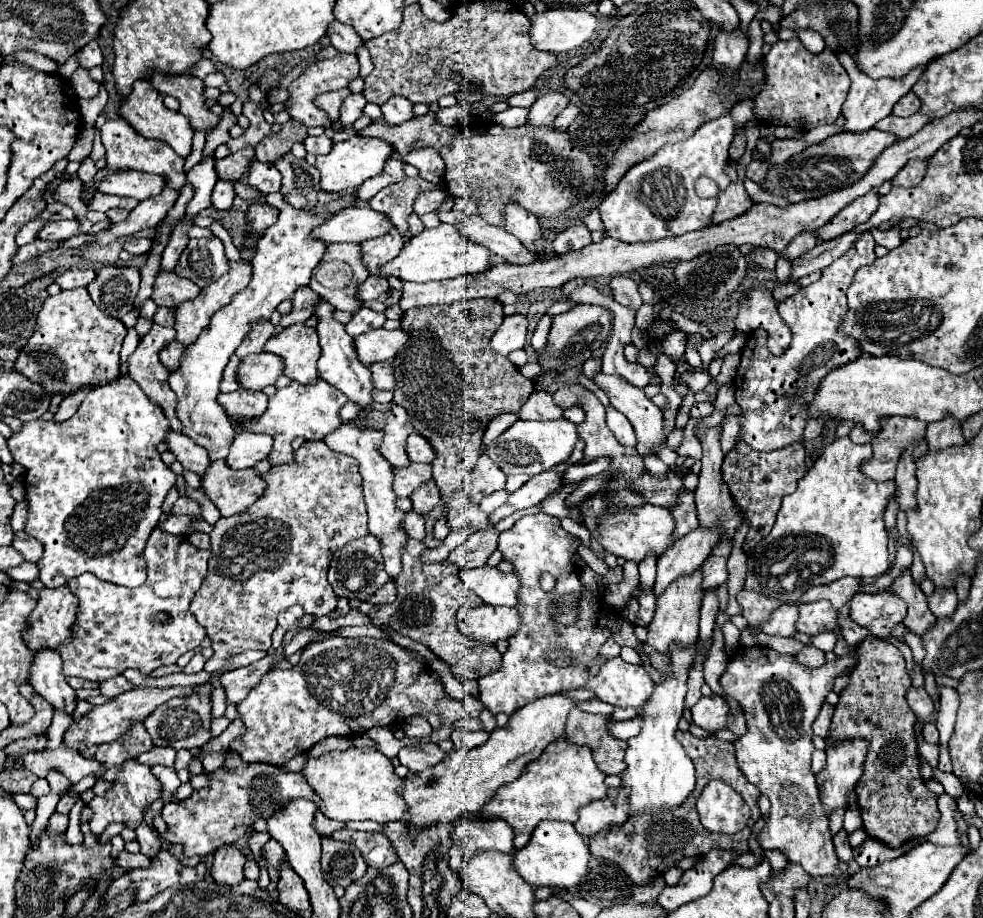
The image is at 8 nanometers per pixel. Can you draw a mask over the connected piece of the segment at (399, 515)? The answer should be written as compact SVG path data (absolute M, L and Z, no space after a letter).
M363 410L355 424L343 424L335 432L327 434L327 438L323 438L323 442L335 452L343 452L343 454L349 454L349 456L357 458L359 474L363 478L363 496L365 496L367 512L369 512L369 532L373 532L381 540L381 554L383 554L383 560L385 560L385 570L387 570L389 576L395 578L401 572L401 566L403 566L401 564L401 552L403 552L405 542L407 542L407 534L399 526L405 512L395 508L397 496L391 490L393 468L377 450L377 444L381 442L383 432L381 430L359 430L359 426L357 426L361 422L361 418L365 418L367 412L369 410Z

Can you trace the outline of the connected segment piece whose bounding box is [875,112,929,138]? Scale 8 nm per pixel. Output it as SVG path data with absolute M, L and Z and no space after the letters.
M917 112L917 114L909 116L909 118L889 116L887 120L881 120L875 128L885 130L885 132L889 132L889 134L895 134L897 138L909 138L909 136L913 136L915 132L919 132L927 122L929 122L929 118Z

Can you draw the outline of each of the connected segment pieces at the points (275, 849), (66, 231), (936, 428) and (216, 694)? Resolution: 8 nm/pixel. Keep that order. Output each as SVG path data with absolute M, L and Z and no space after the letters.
M273 838L265 844L265 858L267 858L267 868L269 868L271 882L277 882L279 880L279 868L283 864L285 856L283 856L283 848Z
M61 220L61 222L45 222L45 226L37 232L39 240L67 240L79 234L77 220Z
M943 418L939 422L927 424L929 450L943 450L947 446L963 446L965 438L961 426L955 426L955 418Z
M215 676L213 680L211 680L211 684L215 684L215 690L213 690L213 710L211 710L211 714L213 714L213 718L219 718L219 716L223 716L223 712L225 712L225 708L227 708L227 704L225 704L225 692L223 692L223 688L221 688L221 684L219 684L219 676Z

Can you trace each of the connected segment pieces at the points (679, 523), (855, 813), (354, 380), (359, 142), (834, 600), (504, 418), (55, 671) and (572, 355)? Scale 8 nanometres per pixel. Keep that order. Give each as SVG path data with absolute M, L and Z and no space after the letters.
M681 490L679 502L675 502L675 506L669 508L673 518L675 518L675 538L683 538L685 534L689 534L691 530L695 530L699 526L693 498L695 498L693 492Z
M855 808L855 810L847 810L847 812L845 812L845 826L843 826L843 828L845 828L849 834L851 834L851 830L861 830L861 828L863 828L859 808Z
M321 300L315 306L315 318L319 320L315 328L317 328L319 344L321 344L321 350L323 350L321 358L317 362L319 378L325 380L325 382L329 382L331 386L335 386L337 390L341 390L343 394L347 394L347 398L353 400L353 402L363 404L363 406L371 404L371 390L373 390L371 370L357 360L353 338L345 332L345 326L333 318L333 306L327 300Z
M351 136L345 142L335 142L327 156L319 156L315 160L315 168L321 174L321 190L325 190L325 192L357 190L367 178L373 178L383 172L383 166L389 160L391 152L393 152L393 148L379 138Z
M839 578L827 586L813 586L807 590L799 602L815 602L815 600L829 600L835 610L841 610L853 594L861 590L859 578Z
M501 414L499 418L491 420L487 430L485 430L485 436L483 436L483 444L491 444L497 436L501 436L515 420L519 420L515 414Z
M39 650L39 654L35 654L29 684L53 708L69 714L75 710L75 690L65 682L63 662L57 650Z
M577 304L569 312L555 316L553 324L551 324L551 332L549 332L549 342L543 350L537 352L537 356L539 356L537 362L543 368L543 372L533 378L535 390L549 392L551 384L555 382L555 378L559 374L583 364L591 356L601 356L609 344L609 334L611 334L611 314L609 314L609 310L605 310L601 306Z

